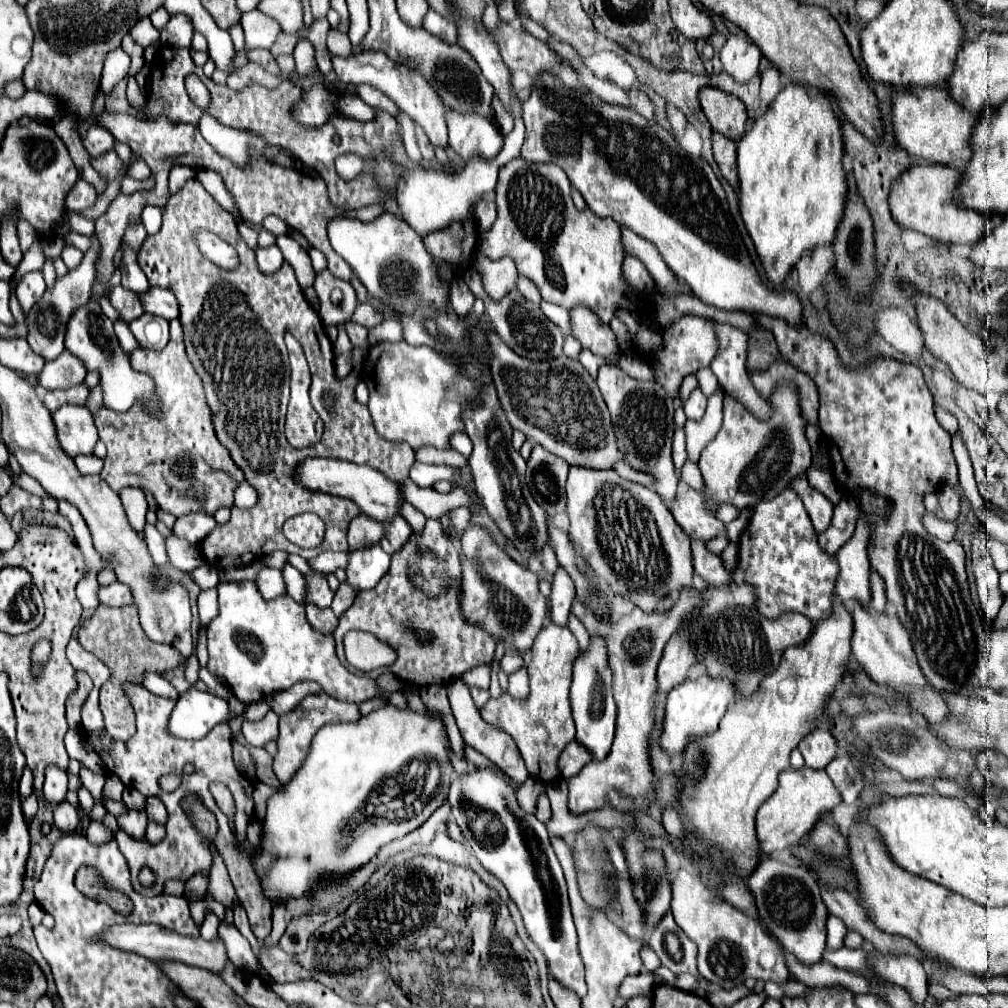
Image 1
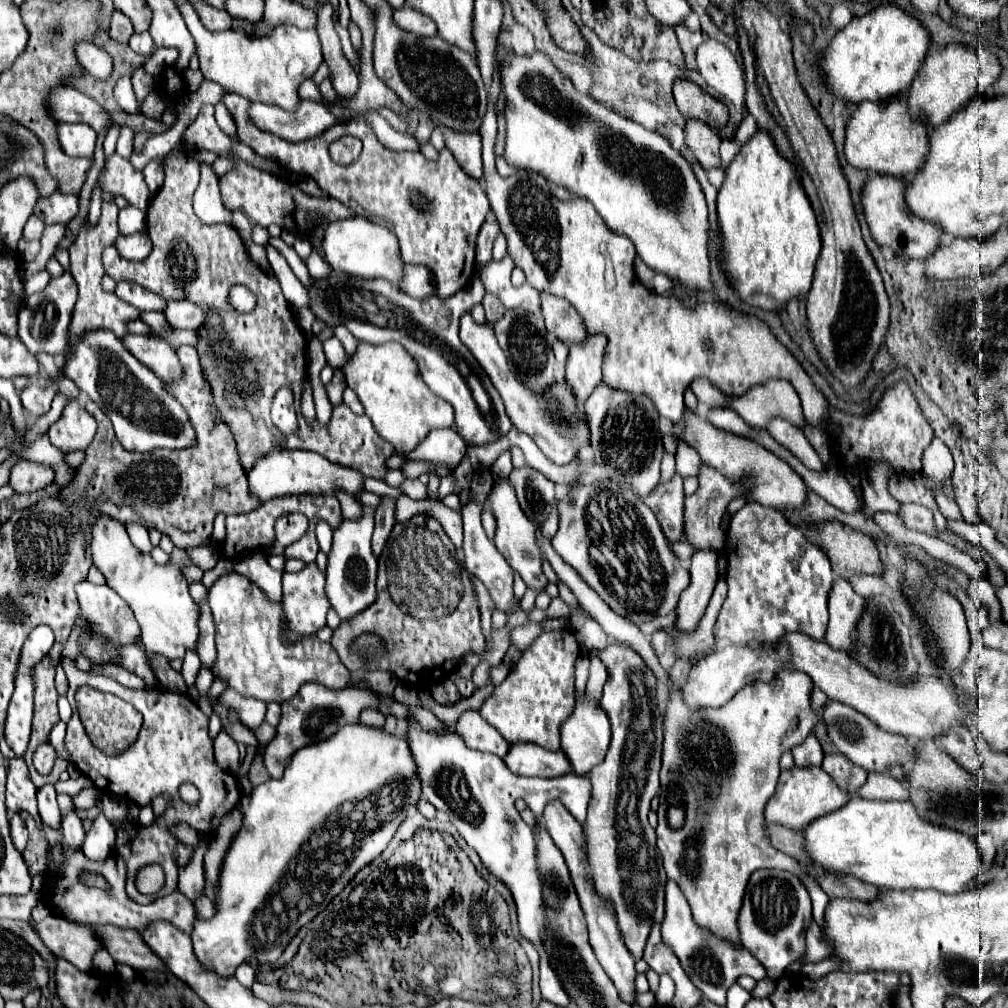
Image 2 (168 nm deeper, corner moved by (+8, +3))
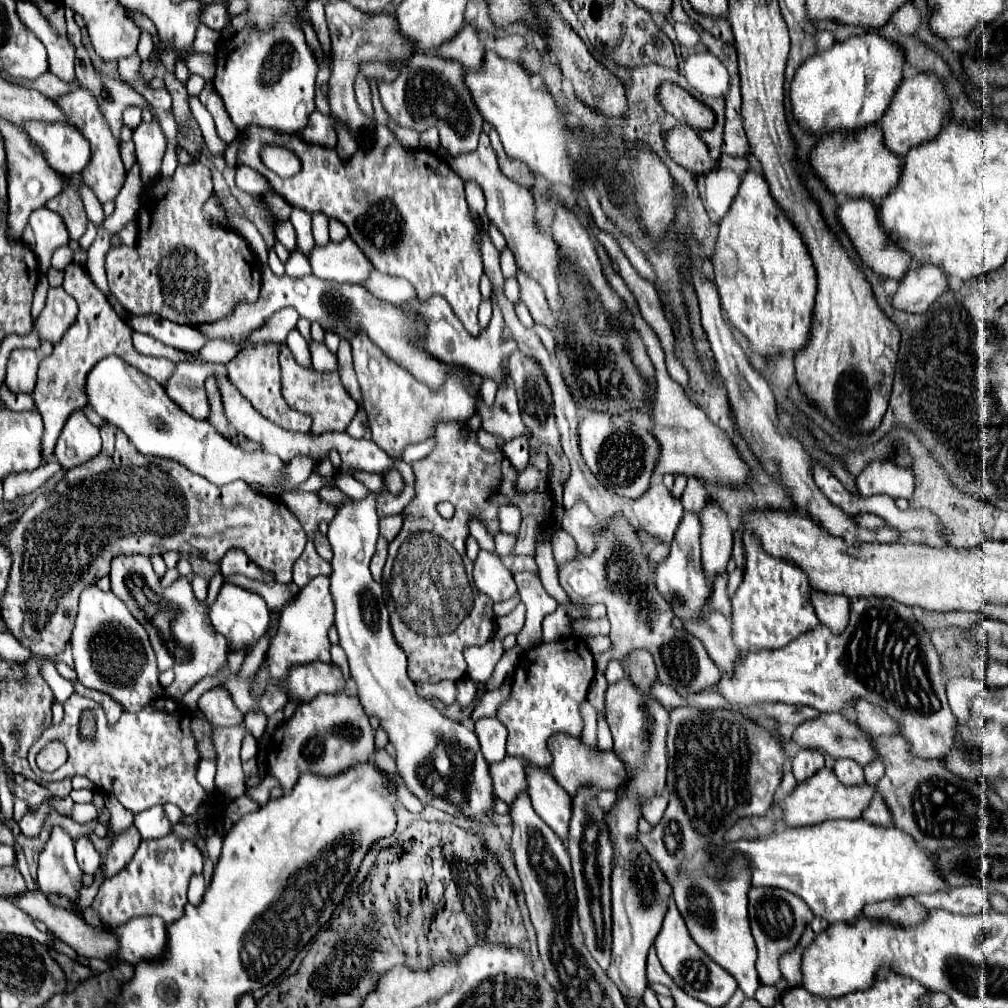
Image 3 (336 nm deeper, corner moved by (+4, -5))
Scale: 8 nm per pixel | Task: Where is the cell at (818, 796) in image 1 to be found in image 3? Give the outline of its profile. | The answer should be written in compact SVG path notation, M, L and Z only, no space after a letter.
M823 768L813 778L805 780L803 784L797 784L797 788L779 804L785 812L783 822L787 826L805 826L805 824L819 824L825 820L857 820L873 800L873 794L875 786L867 782L861 786L845 786L837 780L833 770Z

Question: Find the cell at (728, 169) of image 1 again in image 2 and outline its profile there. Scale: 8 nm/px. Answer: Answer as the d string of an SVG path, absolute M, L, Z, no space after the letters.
M687 120L685 144L693 150L695 158L705 170L721 166L721 156L719 156L721 140L715 128L709 128L699 120Z

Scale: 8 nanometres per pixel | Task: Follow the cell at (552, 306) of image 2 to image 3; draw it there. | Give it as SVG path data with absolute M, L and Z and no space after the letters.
M517 268L517 280L519 280L519 288L521 288L521 302L529 308L533 320L537 324L543 324L547 328L555 328L555 316L547 306L543 288L529 276L525 276L525 272L521 272Z

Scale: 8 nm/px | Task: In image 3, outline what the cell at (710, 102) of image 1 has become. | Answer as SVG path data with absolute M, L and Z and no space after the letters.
M661 84L661 88L657 90L657 98L665 112L673 114L681 124L687 124L693 130L707 130L715 124L713 110L703 102L695 100L687 90L677 84Z

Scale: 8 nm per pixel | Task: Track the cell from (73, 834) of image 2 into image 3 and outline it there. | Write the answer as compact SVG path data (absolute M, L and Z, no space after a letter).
M81 836L81 838L75 842L75 850L77 850L79 868L81 868L85 874L95 876L97 870L101 868L101 854L93 848L93 844L87 840L87 836Z

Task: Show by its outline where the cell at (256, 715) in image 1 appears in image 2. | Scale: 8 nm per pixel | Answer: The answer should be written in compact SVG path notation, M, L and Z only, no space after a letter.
M264 721L253 733L260 744L267 745L275 735L275 728Z

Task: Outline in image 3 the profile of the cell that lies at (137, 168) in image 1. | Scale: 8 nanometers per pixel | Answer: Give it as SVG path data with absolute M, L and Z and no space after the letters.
M77 88L77 90L57 98L55 104L63 110L67 120L71 120L71 126L79 128L81 134L85 136L85 140L89 140L91 160L89 160L89 166L85 166L83 172L81 172L81 182L87 184L97 194L101 204L105 204L109 200L115 200L123 182L125 182L125 168L123 168L123 162L121 162L121 156L119 156L119 142L113 138L107 122L103 120L103 114L99 112L95 98L87 90Z

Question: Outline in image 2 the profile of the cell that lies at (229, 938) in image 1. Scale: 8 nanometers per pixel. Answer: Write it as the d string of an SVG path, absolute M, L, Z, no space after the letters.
M201 896L195 906L197 906L197 910L199 910L199 914L201 914L203 918L211 920L211 916L213 916L213 912L215 912L215 906L213 906L213 902L211 902L207 896Z

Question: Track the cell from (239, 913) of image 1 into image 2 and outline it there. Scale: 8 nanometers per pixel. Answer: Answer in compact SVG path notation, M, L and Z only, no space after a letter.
M245 960L245 964L241 964L235 972L235 978L243 984L243 986L253 986L255 982L255 968L251 966L249 960Z

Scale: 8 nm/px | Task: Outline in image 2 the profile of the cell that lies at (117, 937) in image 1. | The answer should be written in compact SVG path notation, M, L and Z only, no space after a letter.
M51 914L45 920L35 922L35 928L55 956L67 956L67 961L81 971L92 970L93 956L103 948L97 936L91 936L93 928L73 924L61 916Z

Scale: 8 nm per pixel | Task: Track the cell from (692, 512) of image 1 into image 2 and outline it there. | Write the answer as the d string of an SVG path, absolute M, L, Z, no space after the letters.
M673 476L669 482L661 482L643 502L655 512L669 542L683 540L685 534L685 504L683 504L683 480Z

